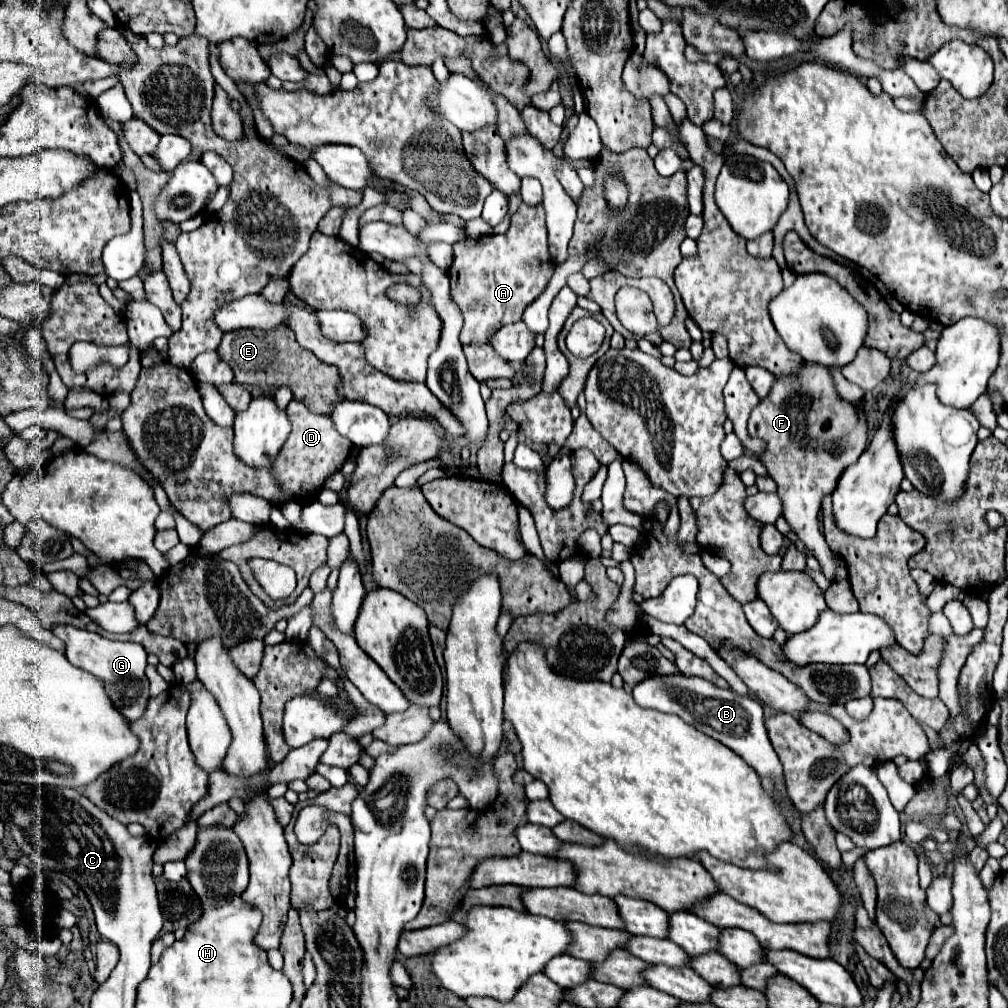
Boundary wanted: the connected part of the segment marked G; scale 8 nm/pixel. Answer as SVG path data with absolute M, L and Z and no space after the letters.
M55 626L53 634L65 642L67 658L71 664L99 676L105 682L107 694L111 696L115 708L129 722L135 722L137 718L143 716L147 702L149 702L149 682L145 676L147 652L143 646L131 644L131 642L113 642L113 640L107 640L107 638L95 634L95 632L79 630L75 626Z

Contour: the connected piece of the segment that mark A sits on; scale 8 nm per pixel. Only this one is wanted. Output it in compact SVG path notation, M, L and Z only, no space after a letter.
M521 204L511 216L511 226L503 236L465 236L453 244L453 250L455 258L447 276L451 280L451 300L463 314L461 344L485 344L499 326L519 322L525 306L547 288L555 266L547 246L543 206Z

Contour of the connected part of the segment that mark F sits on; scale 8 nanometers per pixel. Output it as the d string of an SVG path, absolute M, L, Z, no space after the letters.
M807 362L797 376L777 380L771 394L755 406L749 418L749 436L761 438L767 444L759 460L777 482L783 516L805 548L817 558L829 582L835 578L837 564L819 530L821 500L835 490L841 472L867 448L867 422L855 414L857 410L851 404L833 388L829 368Z

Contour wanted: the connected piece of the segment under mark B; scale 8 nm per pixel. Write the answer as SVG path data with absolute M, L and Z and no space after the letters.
M669 674L669 676L651 676L641 680L633 688L633 698L643 708L655 708L667 714L677 714L687 724L693 724L703 734L719 740L721 744L729 746L733 752L737 752L747 764L751 764L759 776L771 774L777 786L777 794L781 800L787 800L785 792L785 780L781 762L769 742L763 707L751 696L739 696L733 690L723 690L713 686L711 682L699 678L699 676L685 676L685 674Z

